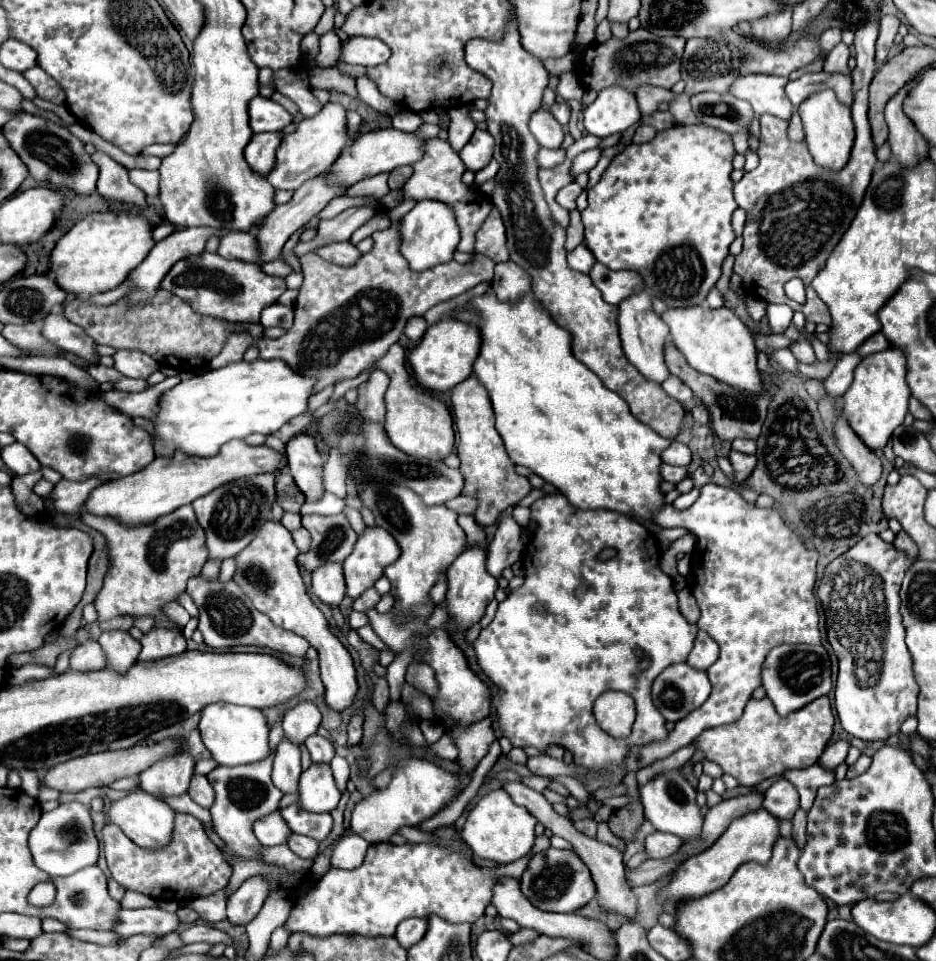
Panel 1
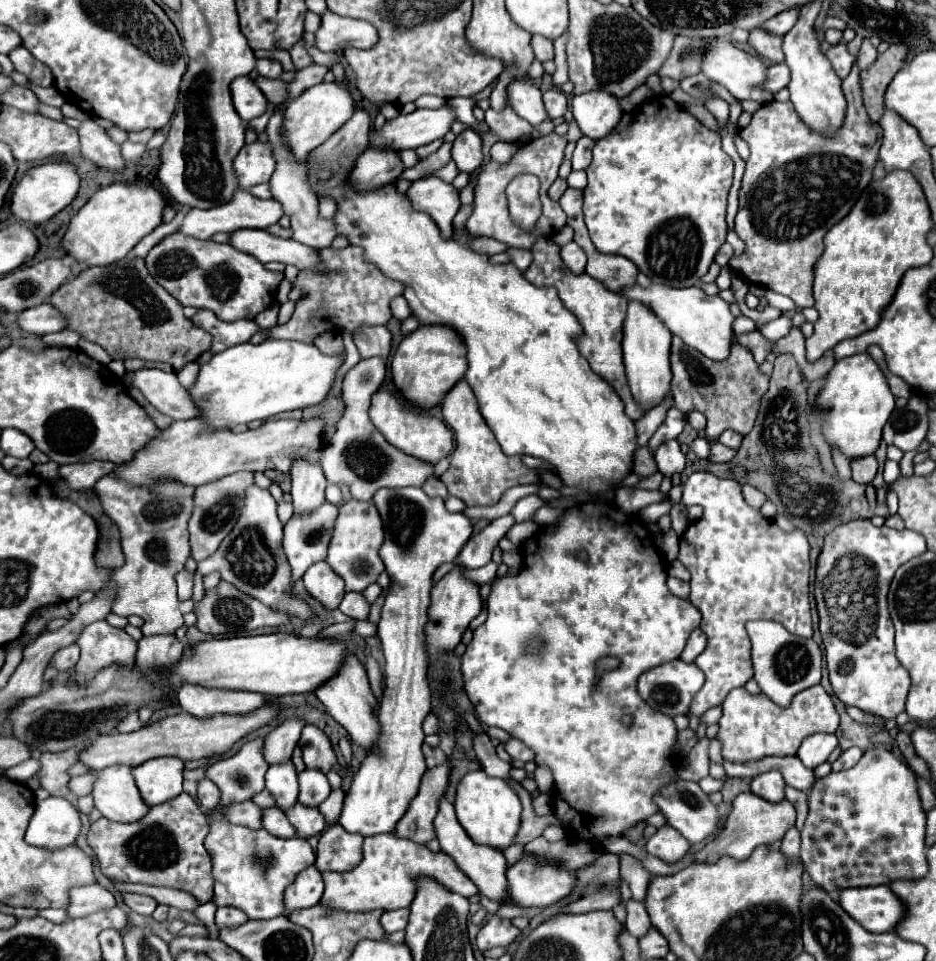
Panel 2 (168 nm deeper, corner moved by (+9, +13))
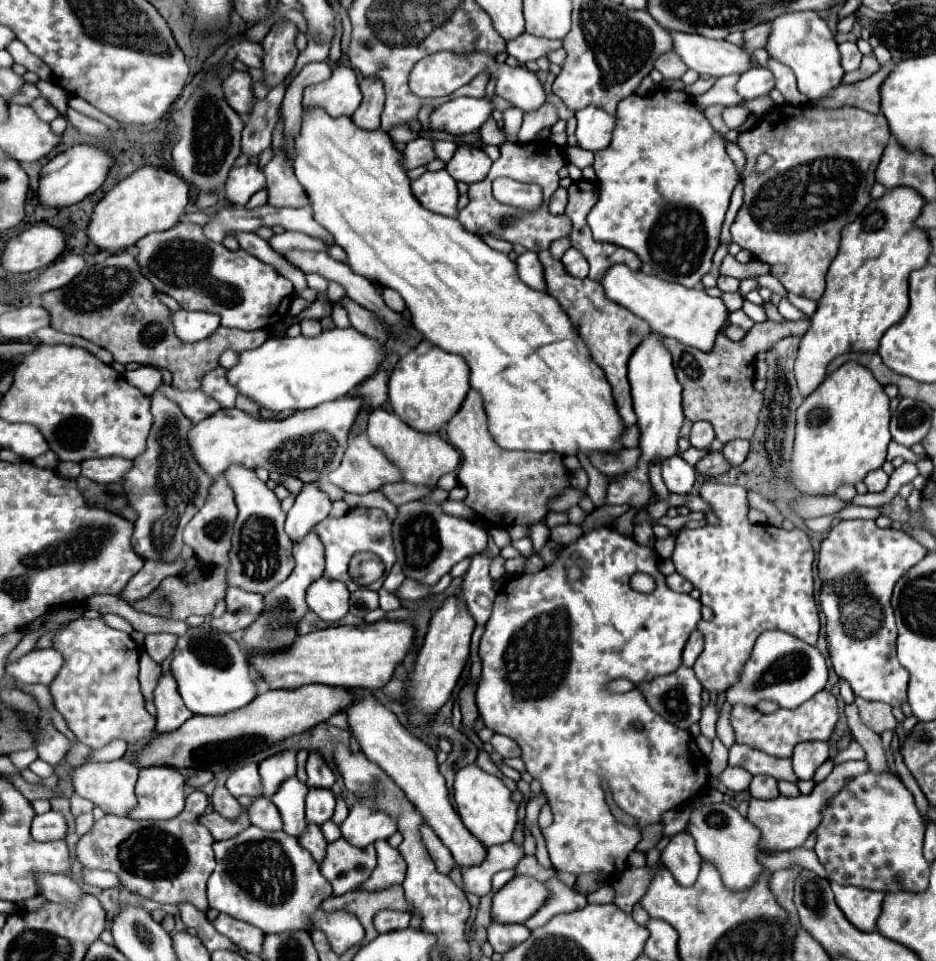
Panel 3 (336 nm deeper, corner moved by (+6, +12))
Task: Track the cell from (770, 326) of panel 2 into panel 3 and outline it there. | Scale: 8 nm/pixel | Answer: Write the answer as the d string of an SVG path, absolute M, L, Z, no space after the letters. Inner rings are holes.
M744 301L742 311L744 311L744 313L746 313L746 315L748 315L748 317L750 317L754 323L764 323L764 321L768 321L764 307L754 305L754 303L750 303L750 301Z

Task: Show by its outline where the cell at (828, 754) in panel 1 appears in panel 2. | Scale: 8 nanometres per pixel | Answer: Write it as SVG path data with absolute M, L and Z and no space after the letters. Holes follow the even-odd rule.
M811 734L797 750L797 758L807 768L817 768L819 764L827 762L829 754L837 748L837 736L835 734Z

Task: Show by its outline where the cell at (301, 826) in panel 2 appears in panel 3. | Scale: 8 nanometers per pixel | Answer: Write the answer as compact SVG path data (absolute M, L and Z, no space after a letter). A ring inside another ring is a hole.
M308 823L306 831L298 837L298 843L300 843L304 849L308 849L308 851L312 853L312 857L314 857L318 863L324 859L326 843L328 843L328 841L324 839L324 835L322 835L322 831L320 831L318 825Z

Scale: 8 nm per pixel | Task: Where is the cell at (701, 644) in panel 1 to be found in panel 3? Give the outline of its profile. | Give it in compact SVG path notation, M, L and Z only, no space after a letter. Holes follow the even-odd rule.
M694 631L694 633L690 635L690 639L688 639L686 647L684 647L682 663L684 663L686 667L692 667L692 665L694 665L694 661L698 659L698 655L702 653L702 649L704 649L704 635L702 635L700 631Z

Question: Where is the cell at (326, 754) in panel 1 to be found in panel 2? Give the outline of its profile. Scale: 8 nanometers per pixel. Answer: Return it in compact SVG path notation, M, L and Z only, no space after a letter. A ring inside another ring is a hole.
M305 726L301 732L301 742L299 742L301 750L303 750L303 762L307 768L315 768L321 770L323 774L335 770L341 774L341 766L337 762L337 756L329 744L329 738L315 726Z

